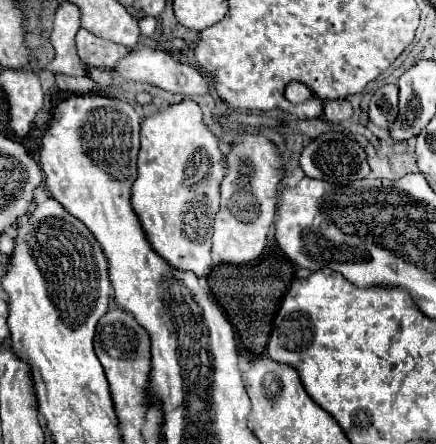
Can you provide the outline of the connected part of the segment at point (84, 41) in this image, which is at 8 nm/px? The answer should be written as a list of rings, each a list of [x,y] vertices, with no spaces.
[[[80,29],[76,35],[76,45],[78,45],[78,55],[88,67],[106,67],[114,69],[116,63],[130,53],[128,47],[116,45],[112,41],[104,41],[96,35],[92,35],[86,29]]]

